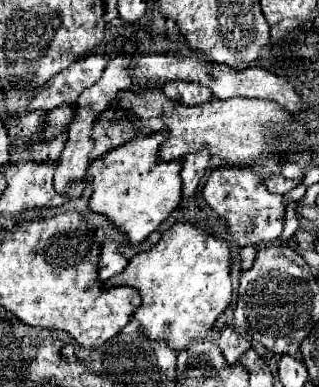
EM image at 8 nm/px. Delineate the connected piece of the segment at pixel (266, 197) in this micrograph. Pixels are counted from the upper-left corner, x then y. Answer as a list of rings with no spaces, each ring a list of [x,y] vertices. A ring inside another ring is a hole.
[[[238,168],[210,170],[208,182],[202,188],[202,198],[224,220],[226,234],[232,236],[232,242],[238,248],[248,244],[270,242],[282,234],[282,226],[284,226],[282,196],[268,192],[264,182],[250,172],[242,172]]]

